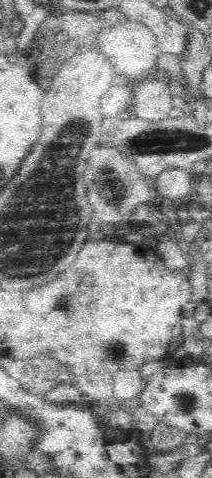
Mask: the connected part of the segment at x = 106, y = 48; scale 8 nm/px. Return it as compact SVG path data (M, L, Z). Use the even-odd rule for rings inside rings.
M127 20L117 27L104 24L98 42L105 56L115 63L114 68L129 80L155 71L157 57L162 53L151 29L137 21Z

